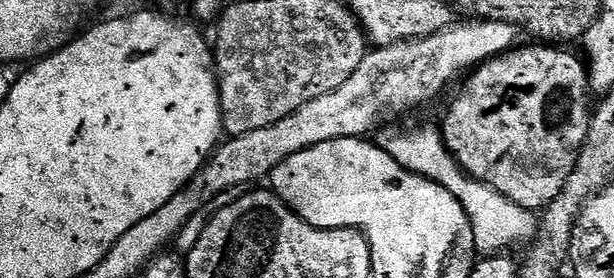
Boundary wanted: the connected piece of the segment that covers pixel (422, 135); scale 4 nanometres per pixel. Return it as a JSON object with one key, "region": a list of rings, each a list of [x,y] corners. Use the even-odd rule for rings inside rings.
{"region":[[[420,126],[417,130],[396,130],[384,139],[379,139],[378,144],[402,168],[414,172],[431,182],[437,182],[442,188],[454,196],[462,204],[466,216],[470,220],[470,228],[474,232],[474,244],[477,255],[486,258],[495,258],[503,255],[511,246],[520,246],[523,242],[531,243],[538,234],[538,218],[535,213],[502,196],[485,182],[470,177],[460,169],[456,157],[448,151],[444,143],[444,135],[439,129],[432,126]]]}

